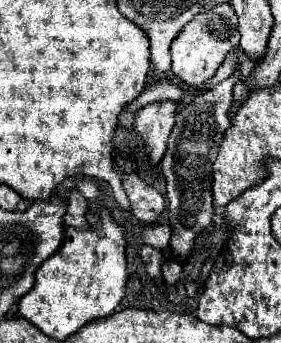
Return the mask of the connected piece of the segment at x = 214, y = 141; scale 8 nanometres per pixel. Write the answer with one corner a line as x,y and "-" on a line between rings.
236,66
236,70
224,82
210,90
202,90
184,110
176,114
176,124
168,138
168,148
160,168
166,178
168,220
172,226
170,248
180,256
186,256
192,250
194,236
200,230
212,226
212,164
218,156
224,132
230,128
228,114
232,108
232,88
240,78
240,66

